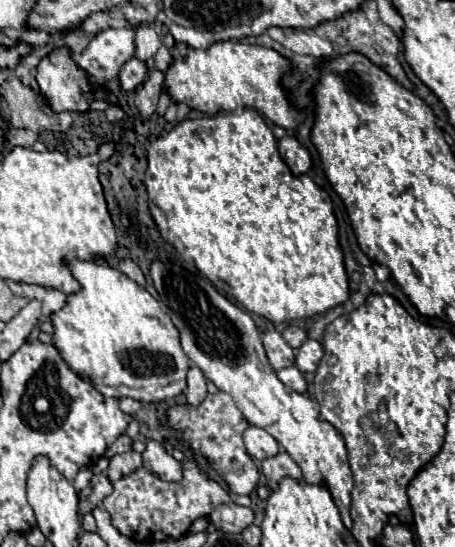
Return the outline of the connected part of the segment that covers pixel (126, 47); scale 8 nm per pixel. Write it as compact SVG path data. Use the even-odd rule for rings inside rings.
M132 26L102 30L92 38L86 54L96 60L110 78L115 78L124 62L134 58L134 36L136 30Z

